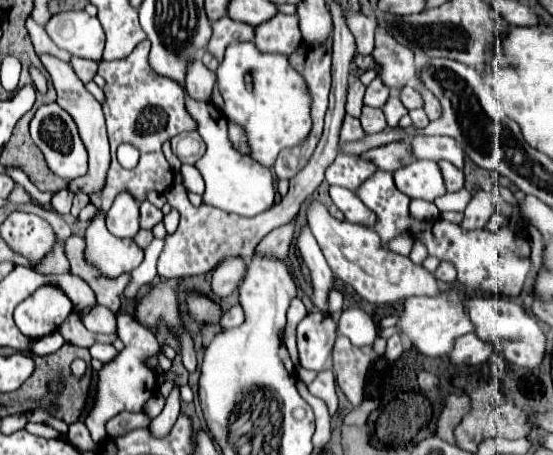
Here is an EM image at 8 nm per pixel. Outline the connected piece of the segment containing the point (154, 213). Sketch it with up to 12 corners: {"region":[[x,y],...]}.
{"region":[[150,201],[140,205],[140,227],[152,229],[162,211]]}

